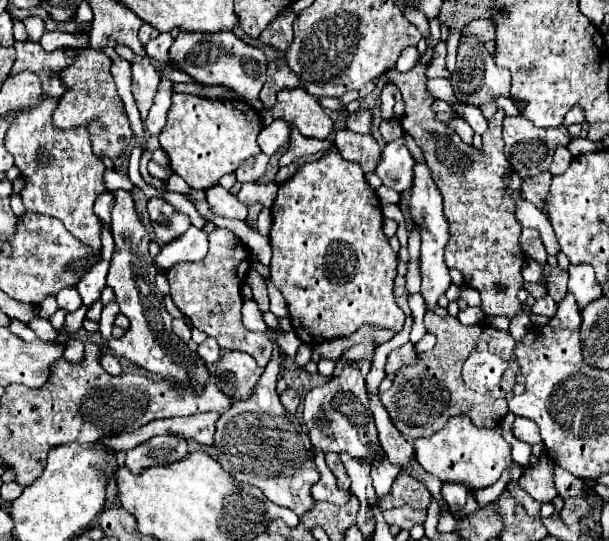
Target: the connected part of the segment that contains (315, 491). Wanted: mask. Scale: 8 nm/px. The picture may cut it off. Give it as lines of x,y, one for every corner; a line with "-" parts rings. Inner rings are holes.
316,452
314,462
316,462
318,470
320,470
320,480
310,490
312,498
314,500
328,500
332,504
344,504
348,500
348,492
344,492
344,490
340,490
336,486
336,478
334,478
334,474
330,472
330,468
324,462
324,452

